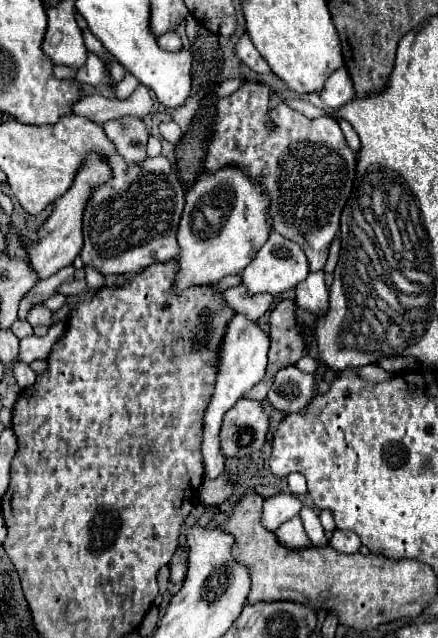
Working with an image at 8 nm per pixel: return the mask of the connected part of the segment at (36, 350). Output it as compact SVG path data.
M59 322L55 326L49 328L49 332L45 336L27 336L21 340L21 348L19 348L19 362L33 362L37 358L45 360L47 352L51 350L51 344L55 344L55 340L59 338L59 334L63 334L65 330L65 322Z

